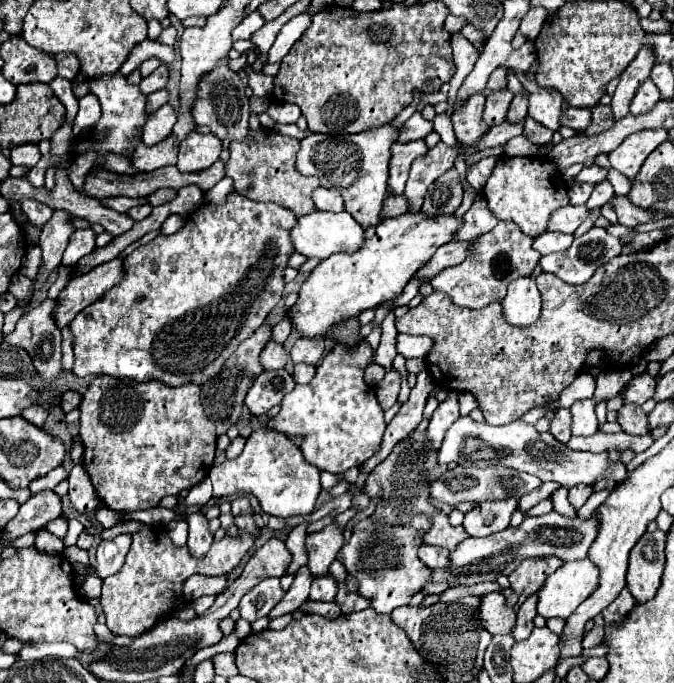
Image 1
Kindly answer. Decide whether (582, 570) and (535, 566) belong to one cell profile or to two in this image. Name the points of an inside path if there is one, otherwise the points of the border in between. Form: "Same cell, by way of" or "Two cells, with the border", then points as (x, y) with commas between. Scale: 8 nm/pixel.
Two cells, with the border (537, 594), (540, 587), (546, 582), (546, 579), (554, 571), (562, 567), (565, 562)

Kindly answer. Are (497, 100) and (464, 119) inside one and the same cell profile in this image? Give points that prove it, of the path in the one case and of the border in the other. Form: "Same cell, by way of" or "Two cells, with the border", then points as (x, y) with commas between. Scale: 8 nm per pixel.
Two cells, with the border (486, 93), (487, 101), (485, 102), (483, 118), (484, 121), (489, 126), (491, 126)

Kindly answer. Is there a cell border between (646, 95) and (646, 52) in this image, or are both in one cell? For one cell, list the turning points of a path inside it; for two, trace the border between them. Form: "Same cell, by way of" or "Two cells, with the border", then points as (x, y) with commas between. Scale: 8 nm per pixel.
Two cells, with the border (629, 112), (630, 103), (632, 102), (632, 99), (634, 98), (634, 95), (636, 94), (638, 87), (640, 87), (640, 85), (646, 79), (650, 78)

